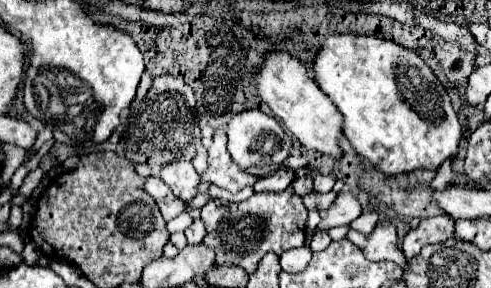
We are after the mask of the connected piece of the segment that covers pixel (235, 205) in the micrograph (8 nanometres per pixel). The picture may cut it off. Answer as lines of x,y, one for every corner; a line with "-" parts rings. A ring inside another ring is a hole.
289,186
283,192
253,194
243,202
209,200
201,208
201,220
207,226
205,242
217,250
217,264
245,266
247,272
253,272
267,252
281,256
289,248
303,246
307,208
293,186

